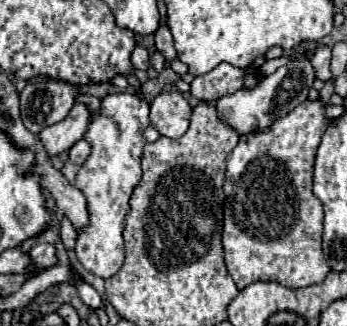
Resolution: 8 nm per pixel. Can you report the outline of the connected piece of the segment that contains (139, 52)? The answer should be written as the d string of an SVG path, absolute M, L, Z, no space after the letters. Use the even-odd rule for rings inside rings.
M135 45L133 53L131 53L131 61L135 65L135 69L149 69L149 55L147 49L143 45Z

